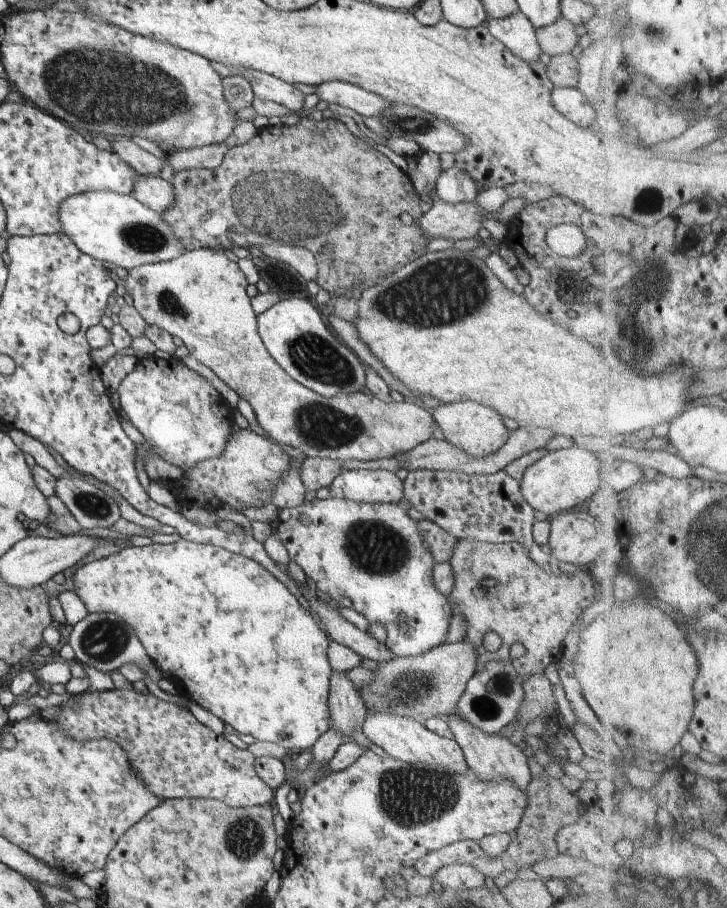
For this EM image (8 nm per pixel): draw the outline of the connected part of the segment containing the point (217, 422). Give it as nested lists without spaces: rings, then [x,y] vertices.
[[[172,356],[169,360],[144,357],[138,360],[133,372],[130,372],[120,384],[118,393],[122,410],[126,411],[130,421],[149,443],[149,446],[167,463],[195,468],[203,461],[221,458],[231,438],[234,424],[234,410],[228,402],[202,376],[187,368],[178,358]]]

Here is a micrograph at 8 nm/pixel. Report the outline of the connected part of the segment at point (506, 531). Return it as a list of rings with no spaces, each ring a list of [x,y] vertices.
[[[505,470],[488,475],[454,471],[410,471],[403,481],[403,497],[425,519],[435,522],[458,540],[474,538],[496,544],[518,542],[542,570],[560,574],[562,562],[554,555],[544,553],[540,550],[540,545],[534,542],[532,530],[536,521],[535,510],[522,496],[519,481],[508,476]]]

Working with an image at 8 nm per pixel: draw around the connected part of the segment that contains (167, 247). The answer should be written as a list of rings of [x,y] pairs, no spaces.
[[[111,191],[78,194],[63,201],[59,218],[61,233],[67,235],[83,254],[106,264],[116,273],[170,261],[179,258],[187,250],[160,214],[131,195]]]

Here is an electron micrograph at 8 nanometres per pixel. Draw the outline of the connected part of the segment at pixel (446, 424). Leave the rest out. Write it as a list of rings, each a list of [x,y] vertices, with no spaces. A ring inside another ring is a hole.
[[[472,401],[453,402],[428,410],[440,427],[444,440],[464,450],[472,458],[484,458],[498,452],[509,439],[511,431],[504,425],[504,418],[494,408]]]

